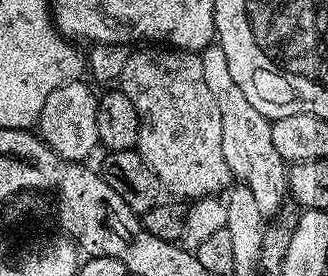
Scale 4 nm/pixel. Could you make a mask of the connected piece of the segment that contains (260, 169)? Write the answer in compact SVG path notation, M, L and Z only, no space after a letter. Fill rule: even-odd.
M211 43L202 50L200 56L204 67L204 83L208 83L208 91L212 91L216 107L220 107L220 139L231 178L237 179L252 191L263 215L277 214L282 200L288 197L288 165L272 143L271 118L260 115L260 111L248 103L248 95L244 95L236 79L232 79L228 59L218 44Z

